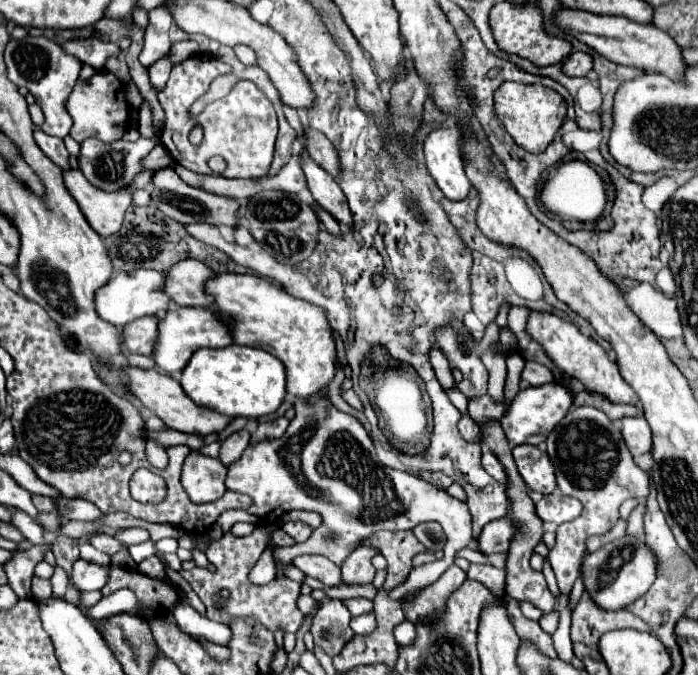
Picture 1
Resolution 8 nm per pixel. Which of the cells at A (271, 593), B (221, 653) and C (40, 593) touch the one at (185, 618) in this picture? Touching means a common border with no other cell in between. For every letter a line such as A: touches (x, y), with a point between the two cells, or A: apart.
A: touches (216, 620)
B: touches (210, 640)
C: apart

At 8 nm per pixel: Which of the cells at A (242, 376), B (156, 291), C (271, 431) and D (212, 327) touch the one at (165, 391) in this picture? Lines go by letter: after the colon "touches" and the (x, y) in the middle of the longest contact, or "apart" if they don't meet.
A: touches (201, 405)
B: apart
C: apart
D: touches (164, 372)

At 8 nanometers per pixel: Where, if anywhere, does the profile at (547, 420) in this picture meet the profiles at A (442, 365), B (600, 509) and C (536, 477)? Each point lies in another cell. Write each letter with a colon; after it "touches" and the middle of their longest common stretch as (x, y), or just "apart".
A: apart
B: touches (556, 424)
C: touches (527, 443)

